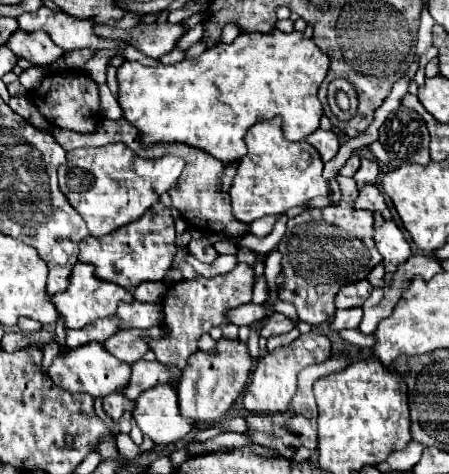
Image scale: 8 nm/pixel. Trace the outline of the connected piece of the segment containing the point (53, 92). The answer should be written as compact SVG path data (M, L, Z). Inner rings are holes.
M63 72L63 74L43 78L39 90L33 92L33 104L53 126L81 132L81 134L91 134L97 130L99 86L85 72Z

